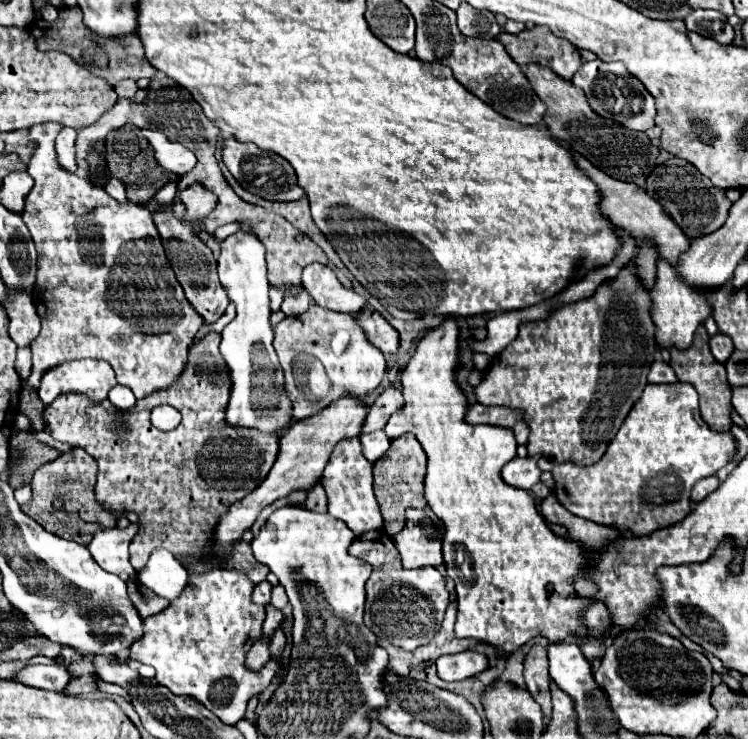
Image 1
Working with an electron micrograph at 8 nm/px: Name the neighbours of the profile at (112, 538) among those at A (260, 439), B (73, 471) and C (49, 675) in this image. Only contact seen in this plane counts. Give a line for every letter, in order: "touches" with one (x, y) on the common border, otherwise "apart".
A: touches (128, 550)
B: touches (95, 532)
C: apart

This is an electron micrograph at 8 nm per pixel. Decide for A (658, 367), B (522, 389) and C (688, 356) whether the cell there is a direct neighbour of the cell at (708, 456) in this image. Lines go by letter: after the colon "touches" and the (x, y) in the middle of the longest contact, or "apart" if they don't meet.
A: touches (663, 383)
B: touches (609, 443)
C: touches (699, 409)

